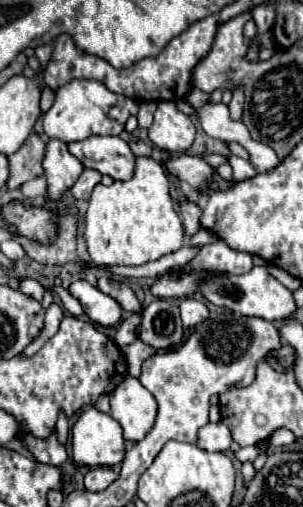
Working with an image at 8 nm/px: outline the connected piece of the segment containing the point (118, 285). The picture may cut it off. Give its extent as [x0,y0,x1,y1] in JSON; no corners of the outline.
[99,277,143,315]

